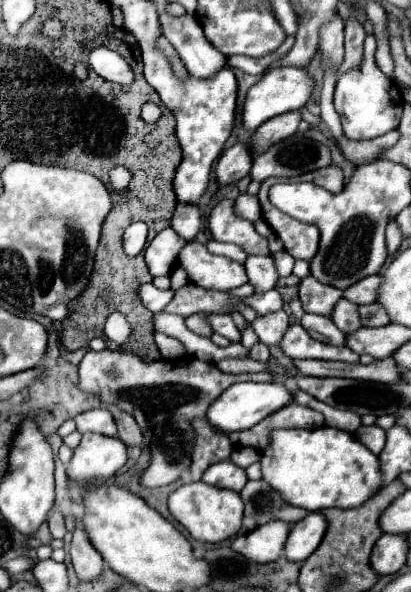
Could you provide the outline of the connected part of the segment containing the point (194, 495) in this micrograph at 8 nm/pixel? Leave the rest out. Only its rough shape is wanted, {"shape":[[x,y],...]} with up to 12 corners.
{"shape":[[184,483],[172,517],[196,539],[220,543],[242,525],[236,491]]}

